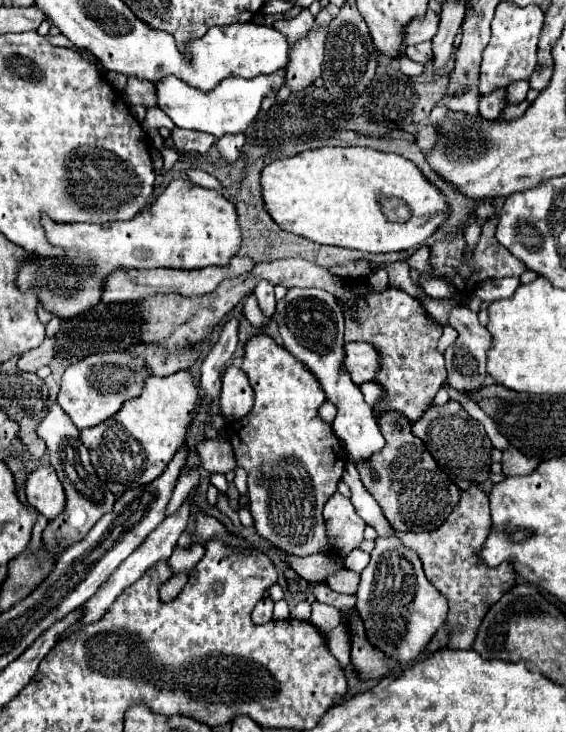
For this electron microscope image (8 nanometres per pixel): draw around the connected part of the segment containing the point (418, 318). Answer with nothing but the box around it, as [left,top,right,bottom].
[338,287,446,421]

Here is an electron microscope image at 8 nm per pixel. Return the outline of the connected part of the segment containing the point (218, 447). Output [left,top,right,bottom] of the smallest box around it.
[198,437,236,473]

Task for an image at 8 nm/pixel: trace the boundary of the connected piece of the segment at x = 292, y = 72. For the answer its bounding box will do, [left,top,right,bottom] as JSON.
[286,7,332,91]

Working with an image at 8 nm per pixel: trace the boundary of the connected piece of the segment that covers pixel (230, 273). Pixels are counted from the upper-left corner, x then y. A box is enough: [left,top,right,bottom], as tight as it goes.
[102,257,254,303]

